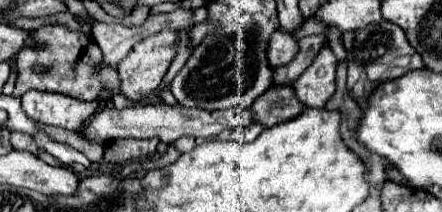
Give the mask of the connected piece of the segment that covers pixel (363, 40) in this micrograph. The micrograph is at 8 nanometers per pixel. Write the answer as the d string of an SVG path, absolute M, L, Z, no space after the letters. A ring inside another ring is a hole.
M382 20L380 24L370 24L364 30L356 32L354 48L348 52L348 92L352 92L352 88L358 82L360 74L366 72L366 70L370 70L370 66L374 66L374 64L376 66L382 64L382 66L390 66L390 68L384 70L380 76L376 76L376 74L368 76L368 84L366 84L368 92L372 92L378 84L382 84L386 80L394 80L394 78L404 76L410 70L424 70L426 68L424 62L422 62L422 58L420 58L420 54L408 44L402 28L398 28L396 24L386 22L386 20ZM396 62L400 62L400 66Z

